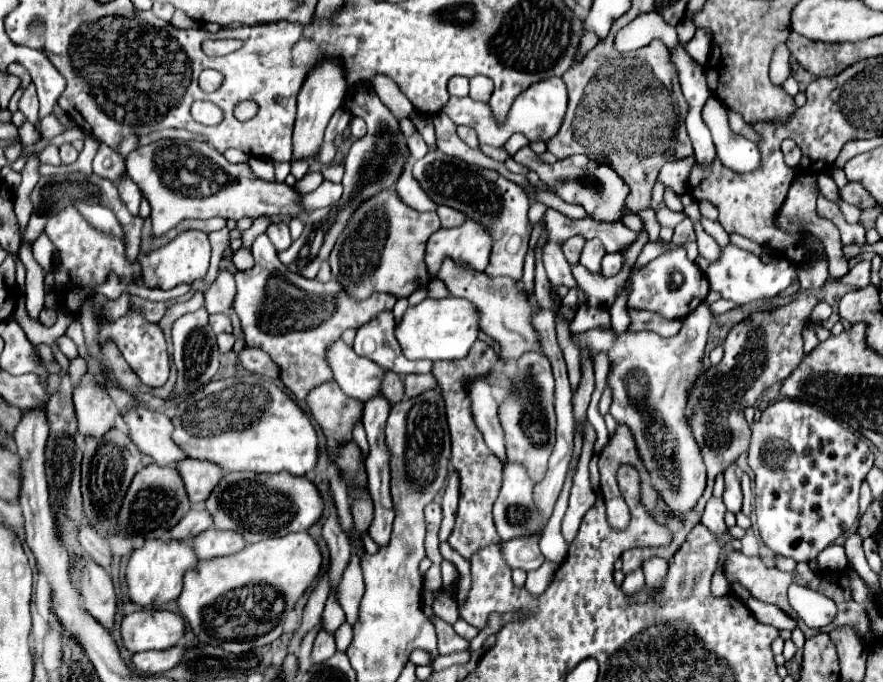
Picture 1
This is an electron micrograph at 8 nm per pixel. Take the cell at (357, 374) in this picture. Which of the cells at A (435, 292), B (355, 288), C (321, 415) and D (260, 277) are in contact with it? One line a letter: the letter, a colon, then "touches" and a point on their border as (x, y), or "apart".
A: apart
B: apart
C: touches (345, 393)
D: touches (328, 360)

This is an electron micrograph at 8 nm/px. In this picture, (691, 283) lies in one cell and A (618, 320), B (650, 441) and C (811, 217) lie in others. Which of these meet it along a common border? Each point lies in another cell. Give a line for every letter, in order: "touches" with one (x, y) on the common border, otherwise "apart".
A: touches (626, 299)
B: touches (693, 310)
C: apart

